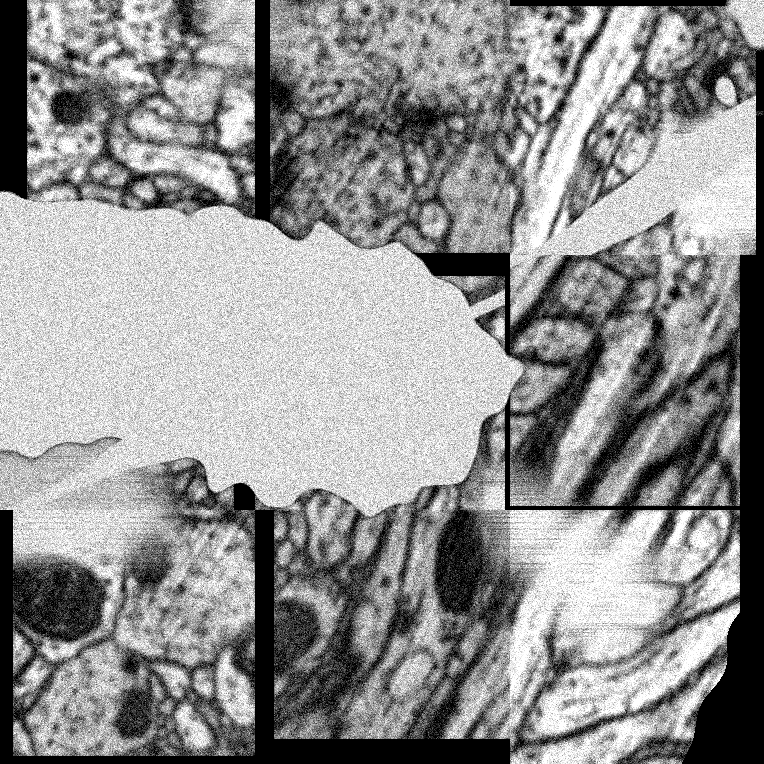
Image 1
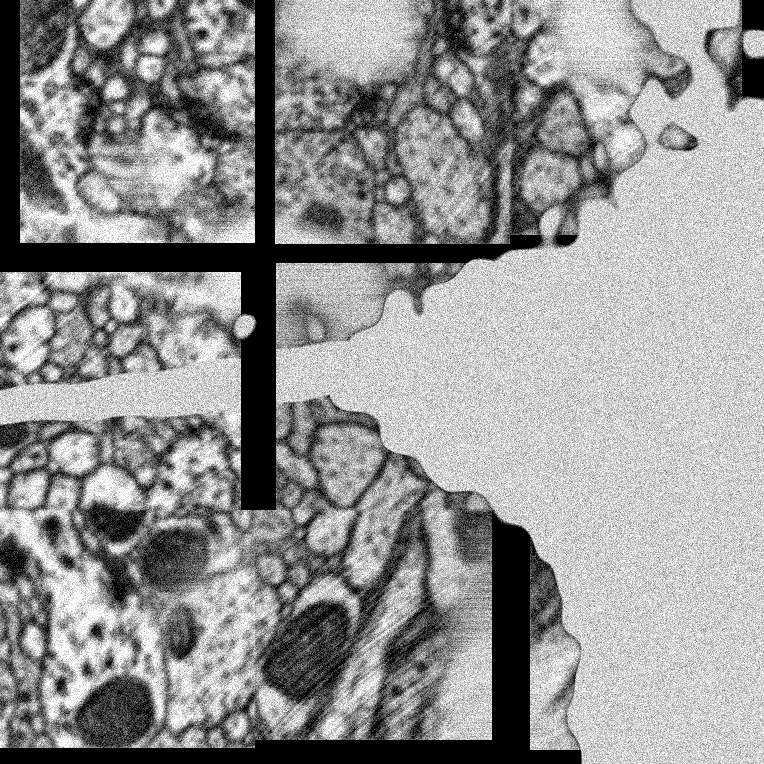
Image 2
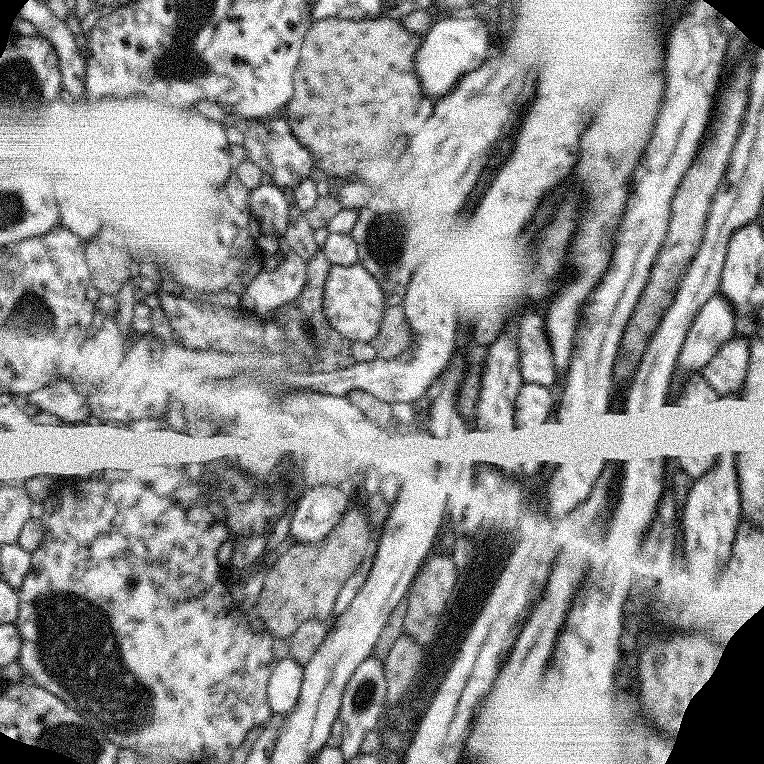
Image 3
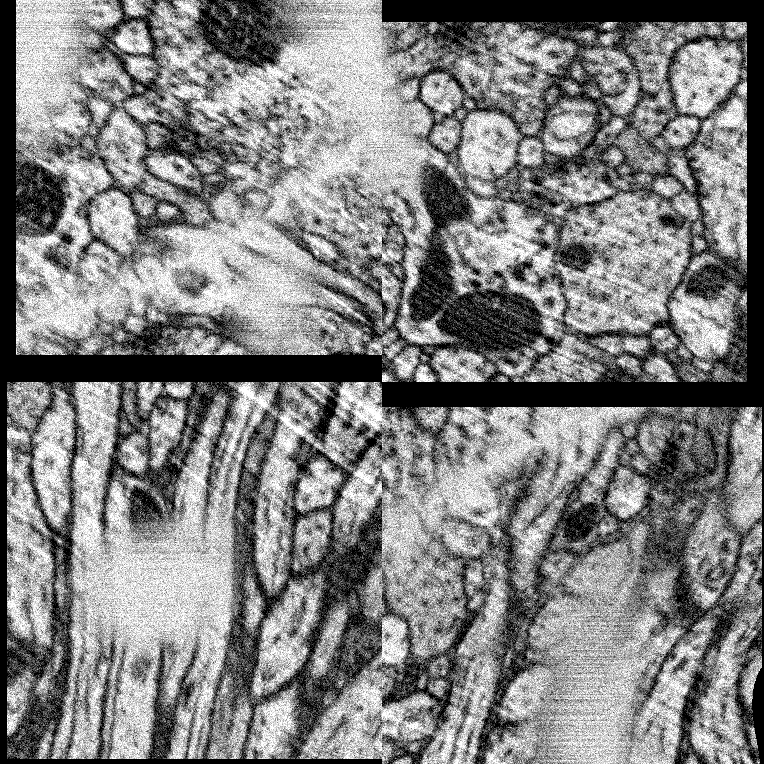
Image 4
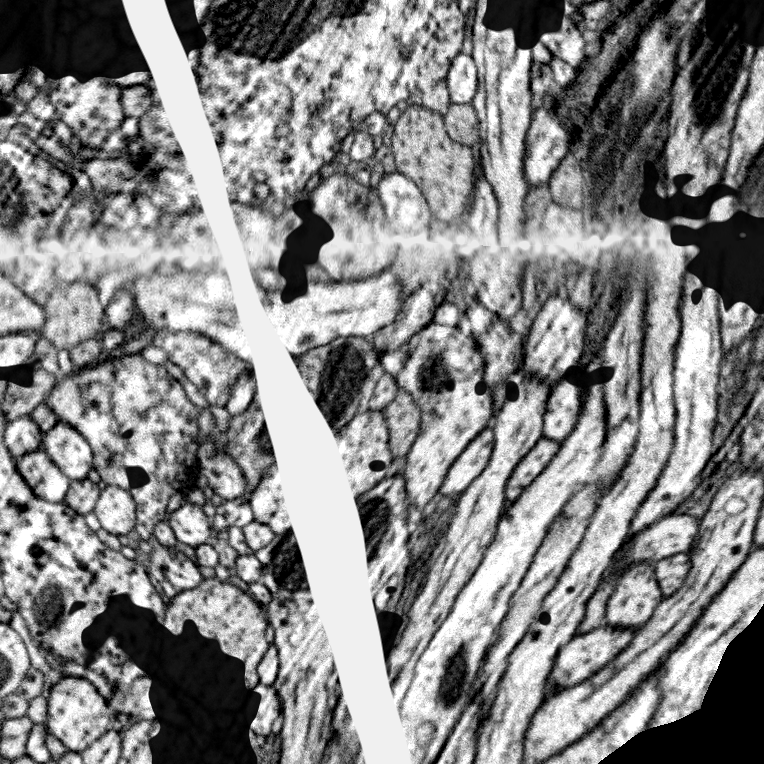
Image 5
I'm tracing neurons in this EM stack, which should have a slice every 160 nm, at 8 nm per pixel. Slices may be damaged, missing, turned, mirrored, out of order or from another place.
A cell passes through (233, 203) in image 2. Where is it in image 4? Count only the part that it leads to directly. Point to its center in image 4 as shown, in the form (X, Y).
(336, 196)

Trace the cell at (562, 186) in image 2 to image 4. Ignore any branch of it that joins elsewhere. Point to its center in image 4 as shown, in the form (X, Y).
(559, 617)

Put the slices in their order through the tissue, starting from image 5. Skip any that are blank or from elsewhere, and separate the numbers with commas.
5, 3, 4, 1, 2

